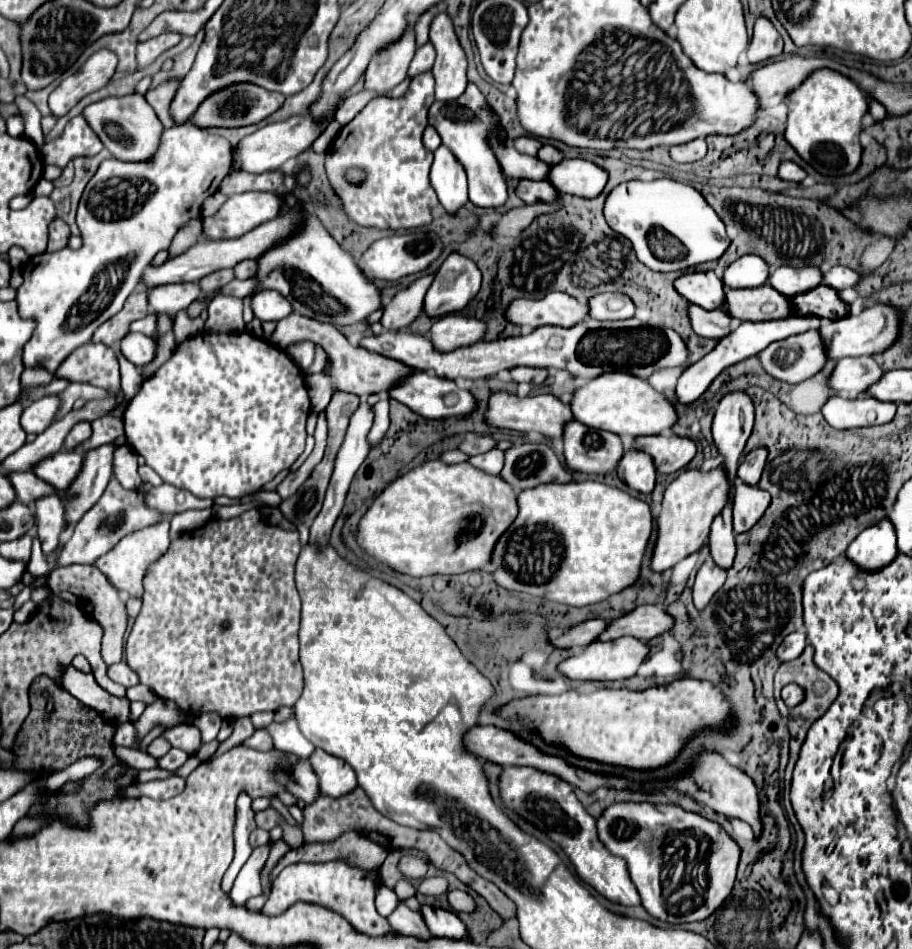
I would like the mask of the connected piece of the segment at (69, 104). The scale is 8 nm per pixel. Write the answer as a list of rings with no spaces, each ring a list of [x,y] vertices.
[[[112,51],[94,53],[72,77],[64,79],[50,95],[50,109],[54,117],[66,115],[82,97],[102,89],[116,71],[118,57]]]

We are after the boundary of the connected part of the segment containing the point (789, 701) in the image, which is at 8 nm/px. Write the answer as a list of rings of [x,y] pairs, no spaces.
[[[790,683],[790,685],[786,685],[786,687],[782,689],[782,699],[784,699],[784,703],[792,709],[792,707],[796,707],[796,705],[802,703],[802,699],[804,699],[804,689],[798,687],[796,683]]]

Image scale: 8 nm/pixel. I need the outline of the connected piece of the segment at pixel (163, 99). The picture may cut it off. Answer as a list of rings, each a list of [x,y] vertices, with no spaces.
[[[170,79],[170,81],[166,81],[166,83],[154,87],[154,89],[150,89],[146,93],[146,101],[152,105],[152,109],[156,111],[158,119],[162,121],[164,127],[172,127],[174,125],[174,119],[170,115],[170,103],[172,103],[178,87],[180,87],[178,79]]]

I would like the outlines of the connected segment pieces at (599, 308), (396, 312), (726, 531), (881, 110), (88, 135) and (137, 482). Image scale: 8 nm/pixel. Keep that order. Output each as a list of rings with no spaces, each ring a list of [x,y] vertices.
[[[600,293],[588,299],[588,317],[592,319],[630,319],[634,315],[634,303],[626,295]]]
[[[424,275],[418,281],[414,281],[408,289],[400,291],[386,307],[384,315],[380,319],[382,327],[388,331],[400,331],[408,329],[410,323],[422,313],[424,307],[424,295],[432,283],[434,275]]]
[[[726,505],[722,515],[712,523],[710,531],[710,553],[720,569],[730,569],[736,557],[734,529],[732,529],[732,505]]]
[[[868,98],[868,102],[869,102],[869,112],[870,115],[873,117],[874,122],[882,121],[887,115],[885,107],[872,98]]]
[[[82,115],[70,119],[66,129],[54,141],[38,147],[44,163],[66,167],[66,163],[80,155],[96,155],[104,149],[98,135],[90,129]]]
[[[120,447],[114,451],[114,463],[112,463],[112,473],[120,481],[122,487],[126,489],[138,489],[142,485],[142,479],[138,475],[138,465],[136,465],[136,451],[128,447]]]

